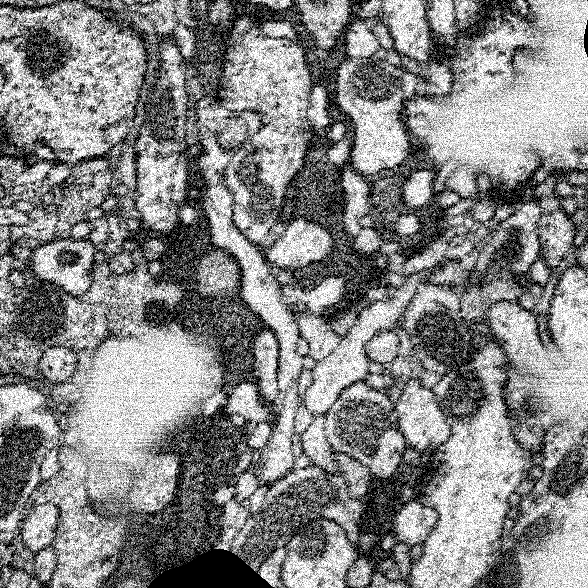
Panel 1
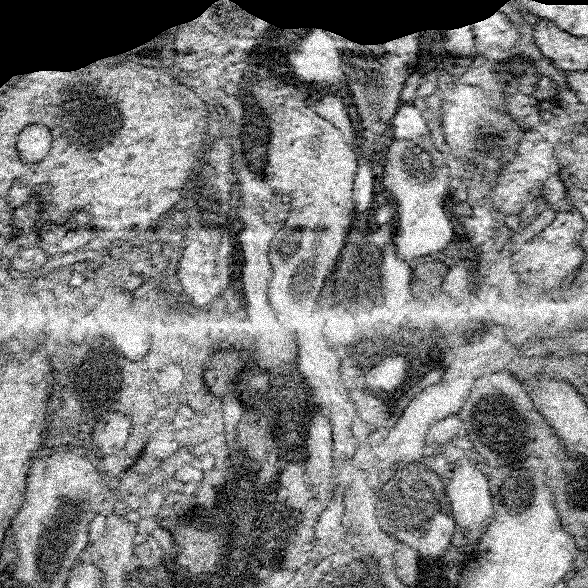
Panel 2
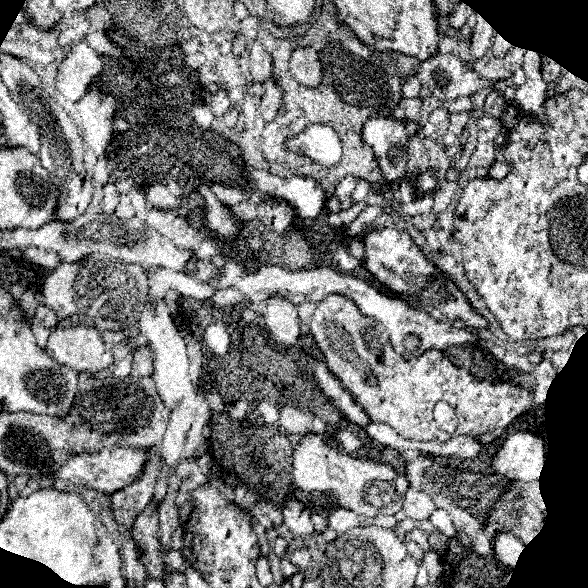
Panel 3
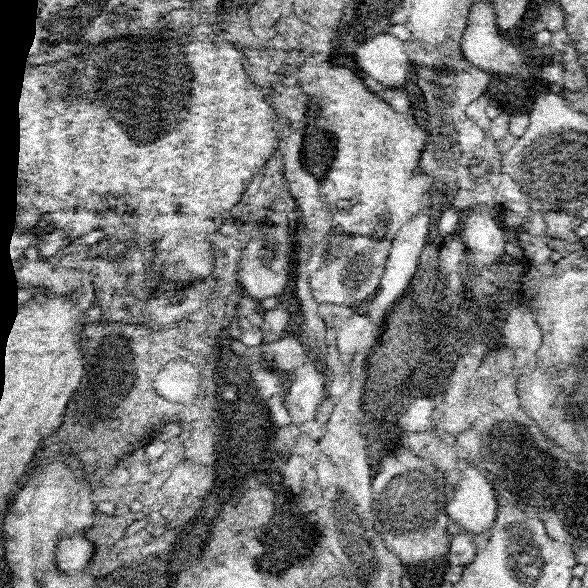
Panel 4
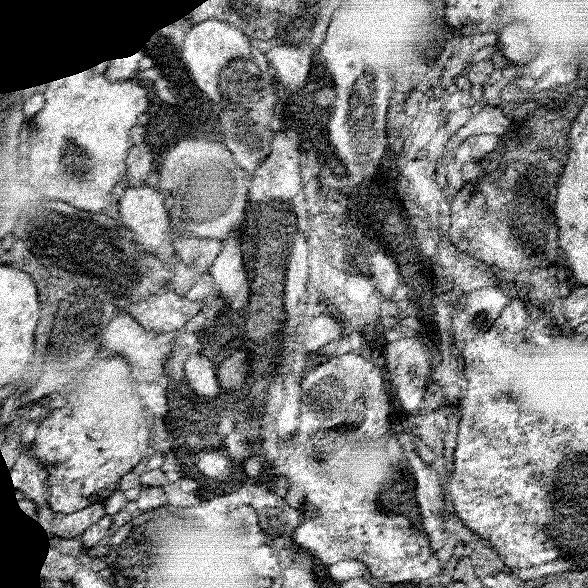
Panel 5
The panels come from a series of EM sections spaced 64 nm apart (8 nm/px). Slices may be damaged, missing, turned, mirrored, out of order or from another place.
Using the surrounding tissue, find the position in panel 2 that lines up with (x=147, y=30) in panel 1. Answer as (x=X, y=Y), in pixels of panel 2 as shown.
(x=197, y=103)

